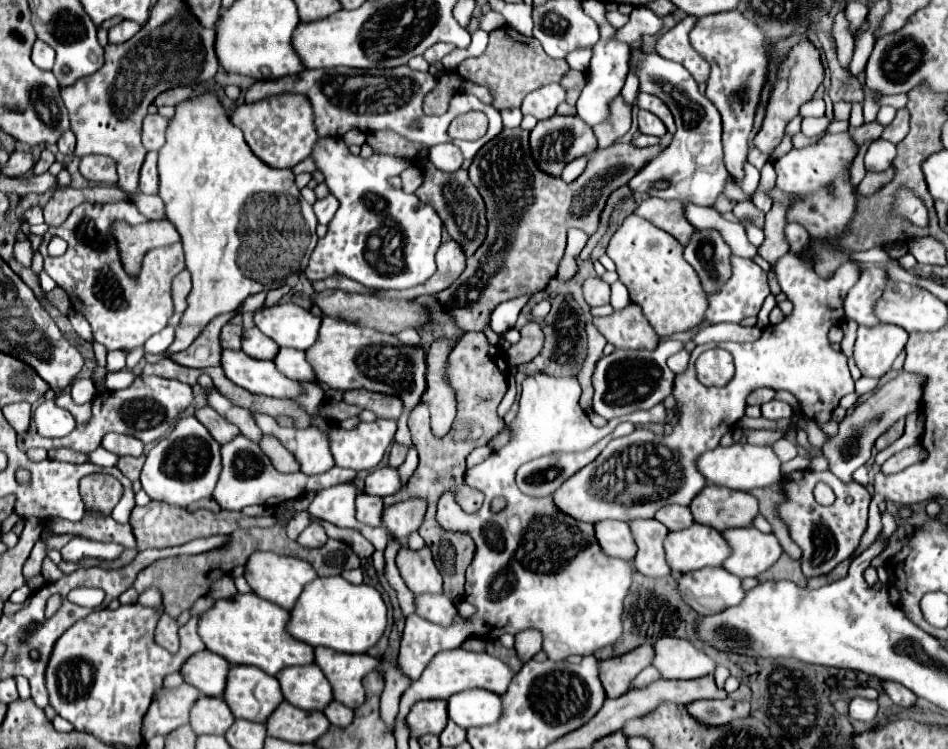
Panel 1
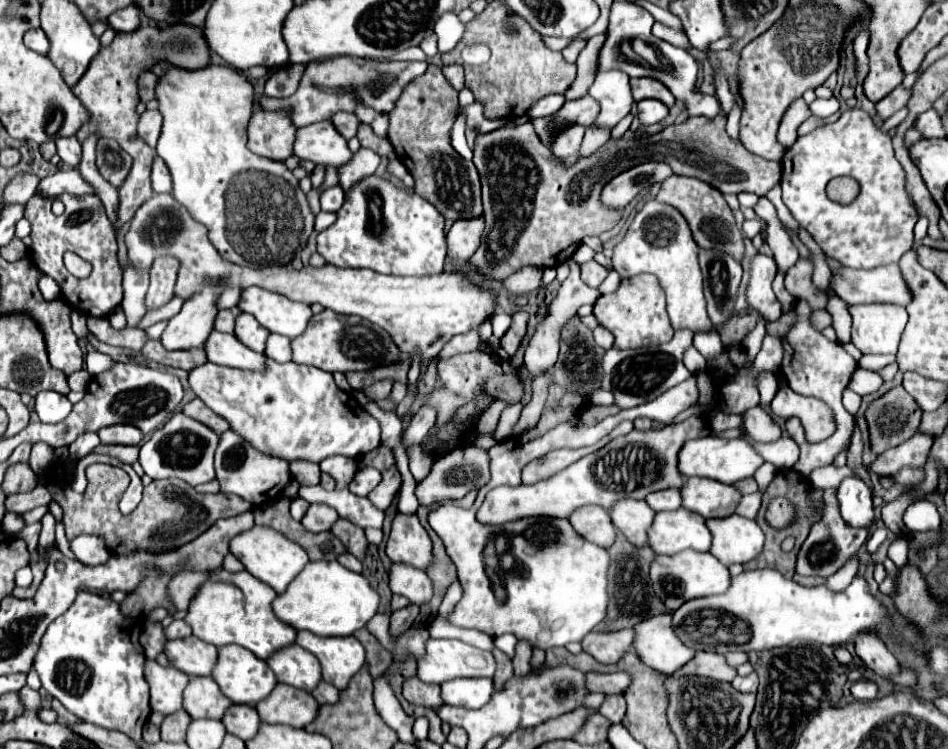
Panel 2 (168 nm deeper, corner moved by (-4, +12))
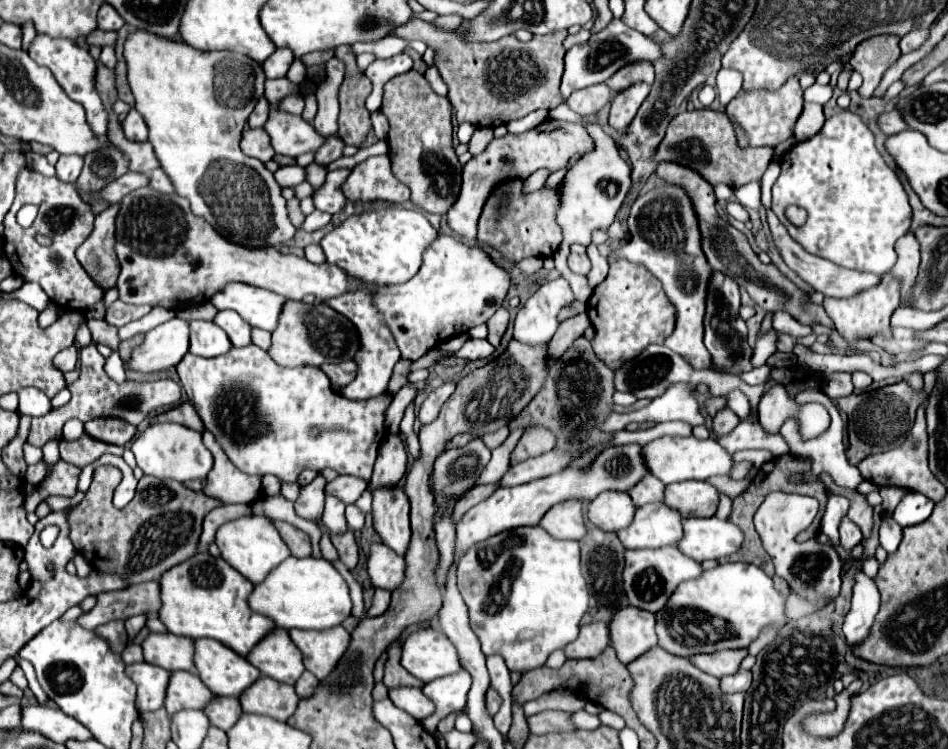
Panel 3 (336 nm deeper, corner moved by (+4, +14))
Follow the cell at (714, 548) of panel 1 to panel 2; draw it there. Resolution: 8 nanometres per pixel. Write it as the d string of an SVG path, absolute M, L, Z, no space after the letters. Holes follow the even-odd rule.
M673 510L673 512L657 512L655 520L649 528L649 546L655 554L677 554L679 550L697 550L707 552L711 546L711 532L705 526L705 518L691 510Z

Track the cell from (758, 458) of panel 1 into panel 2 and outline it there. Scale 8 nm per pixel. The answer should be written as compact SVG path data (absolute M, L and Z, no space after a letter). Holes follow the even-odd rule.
M705 436L705 438L695 438L691 442L685 442L681 446L679 454L679 470L683 476L703 476L711 480L719 480L723 484L735 484L743 478L749 478L755 474L755 470L763 464L763 458L743 440L723 440L717 436Z

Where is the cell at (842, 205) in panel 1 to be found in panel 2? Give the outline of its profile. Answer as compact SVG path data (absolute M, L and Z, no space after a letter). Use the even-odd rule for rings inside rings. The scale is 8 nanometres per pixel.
M851 108L843 112L835 124L821 126L811 134L797 138L797 142L791 148L787 148L781 164L783 164L783 178L781 178L783 202L793 214L793 218L823 248L827 258L833 258L849 268L875 268L881 266L881 262L885 264L899 262L899 258L913 248L915 242L913 228L915 222L919 220L919 214L915 210L911 196L905 190L905 172L893 154L891 138L875 126L873 118L867 112L859 108ZM838 176L851 176L861 186L859 196L849 206L837 204L829 200L825 194L827 182Z

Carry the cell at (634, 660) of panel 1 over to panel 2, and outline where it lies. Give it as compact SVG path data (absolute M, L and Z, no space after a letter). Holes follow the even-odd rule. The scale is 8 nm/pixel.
M633 630L619 632L589 632L581 640L583 652L591 654L601 664L615 664L621 654L633 648Z

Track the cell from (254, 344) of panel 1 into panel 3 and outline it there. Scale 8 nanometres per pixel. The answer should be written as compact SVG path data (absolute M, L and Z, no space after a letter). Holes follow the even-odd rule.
M223 310L215 316L213 322L229 334L229 340L233 342L233 346L241 348L241 346L251 344L251 326L245 320L241 320L241 316L237 316L237 312Z

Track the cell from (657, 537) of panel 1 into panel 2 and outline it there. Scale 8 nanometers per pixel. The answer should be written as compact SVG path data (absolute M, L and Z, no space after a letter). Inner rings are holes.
M625 498L615 502L609 510L609 516L613 516L613 526L617 526L617 530L623 532L631 544L647 546L647 528L651 526L655 512L645 500Z

